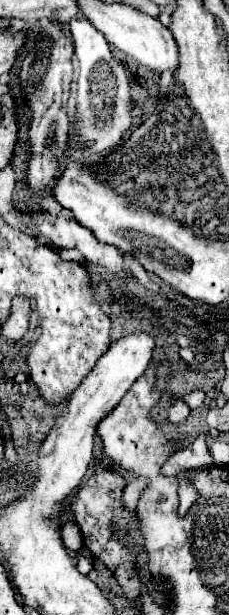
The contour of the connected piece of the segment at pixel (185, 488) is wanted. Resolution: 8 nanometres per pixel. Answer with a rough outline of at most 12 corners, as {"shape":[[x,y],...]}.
{"shape":[[189,471],[179,479],[179,515],[185,515],[199,493],[191,487]]}

